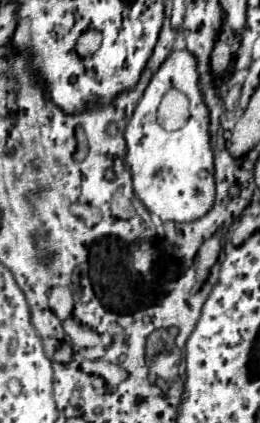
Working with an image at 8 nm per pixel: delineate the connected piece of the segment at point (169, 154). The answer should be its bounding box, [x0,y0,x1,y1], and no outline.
[125,50,215,222]

